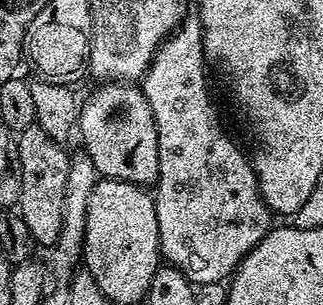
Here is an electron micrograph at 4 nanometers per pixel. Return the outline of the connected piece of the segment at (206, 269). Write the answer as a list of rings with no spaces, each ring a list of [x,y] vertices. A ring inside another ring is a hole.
[[[196,16],[189,17],[157,50],[139,85],[147,96],[147,104],[151,104],[151,116],[155,116],[159,140],[159,176],[155,183],[153,203],[155,216],[159,220],[161,256],[168,265],[183,272],[183,276],[187,276],[194,287],[201,288],[232,279],[237,265],[269,233],[271,211],[261,195],[250,155],[246,151],[244,154],[233,143],[232,136],[217,119],[217,110],[209,99],[209,78],[205,75],[207,63],[201,39],[201,20]]]

